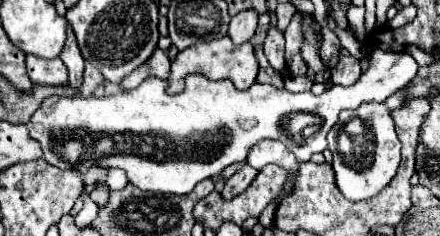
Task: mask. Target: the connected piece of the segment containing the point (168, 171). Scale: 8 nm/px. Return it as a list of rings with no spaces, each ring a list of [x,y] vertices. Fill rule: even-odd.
[[[377,51],[371,53],[371,61],[369,61],[369,69],[359,77],[357,83],[343,87],[343,85],[333,85],[329,91],[321,93],[321,95],[313,95],[311,91],[307,93],[289,93],[285,89],[275,89],[273,85],[261,85],[255,83],[251,85],[251,89],[239,91],[235,89],[235,85],[229,79],[221,79],[221,81],[213,81],[207,79],[201,73],[191,73],[185,77],[185,89],[171,95],[167,93],[169,81],[157,79],[157,77],[147,77],[139,87],[135,89],[127,89],[121,91],[117,95],[105,95],[105,97],[47,97],[39,109],[31,115],[29,121],[29,135],[41,143],[43,147],[43,157],[47,163],[61,167],[61,169],[91,169],[91,165],[103,165],[105,169],[117,167],[123,169],[127,173],[127,179],[131,185],[143,189],[143,191],[153,191],[153,193],[175,193],[175,195],[187,195],[193,191],[193,187],[209,177],[219,175],[225,167],[233,165],[233,163],[241,163],[247,159],[249,149],[261,141],[261,139],[279,139],[283,141],[291,153],[295,153],[301,163],[309,161],[311,155],[315,153],[323,153],[327,149],[327,133],[329,129],[337,123],[339,113],[343,109],[355,109],[361,103],[367,101],[385,101],[387,97],[391,97],[397,89],[405,87],[417,73],[419,65],[417,61],[409,55],[409,53],[387,53],[387,51]],[[297,111],[305,111],[307,115],[315,115],[315,123],[307,125],[303,129],[291,129],[291,119]],[[207,135],[223,135],[223,145],[221,149],[211,157],[207,153],[203,153],[203,157],[209,157],[209,163],[203,163],[199,157],[191,157],[191,153],[199,153],[201,149],[197,149],[197,145],[193,141],[199,141],[201,137]],[[159,137],[167,137],[169,141],[175,143],[173,151],[175,151],[175,163],[163,163],[159,161],[159,157],[165,153],[159,149],[157,139]],[[111,141],[109,145],[113,147],[111,155],[107,157],[97,157],[95,147]]]

